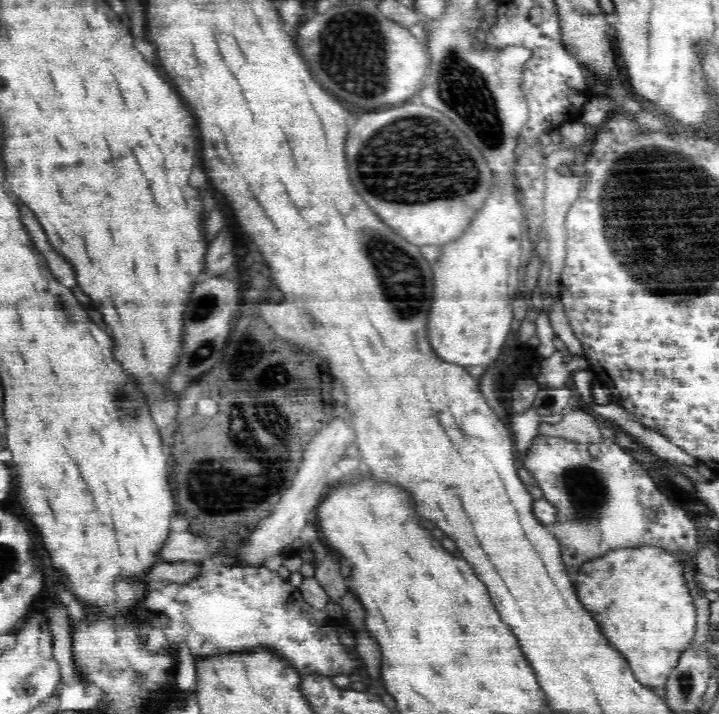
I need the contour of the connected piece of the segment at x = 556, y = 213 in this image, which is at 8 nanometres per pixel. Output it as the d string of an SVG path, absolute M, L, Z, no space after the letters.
M556 170L545 172L544 226L549 236L548 254L550 275L548 286L558 284L566 270L566 236L565 228L568 209L578 200L582 178L573 174L561 175Z

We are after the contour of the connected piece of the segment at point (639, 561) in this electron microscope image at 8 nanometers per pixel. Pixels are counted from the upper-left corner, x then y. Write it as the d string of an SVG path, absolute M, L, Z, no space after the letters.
M654 546L620 548L584 564L580 568L584 576L574 580L578 598L588 612L594 612L594 620L602 624L606 640L626 657L637 680L654 690L665 686L682 654L691 646L696 630L696 607L674 555Z

